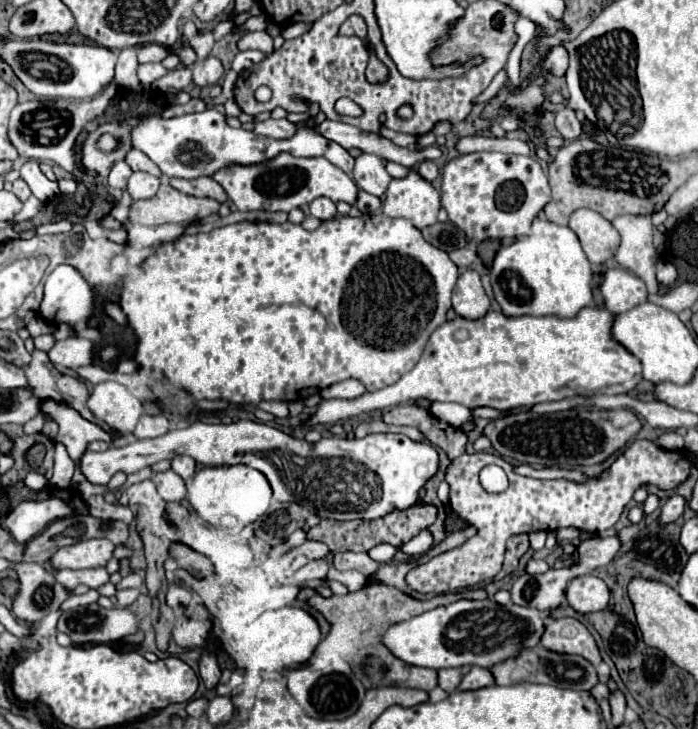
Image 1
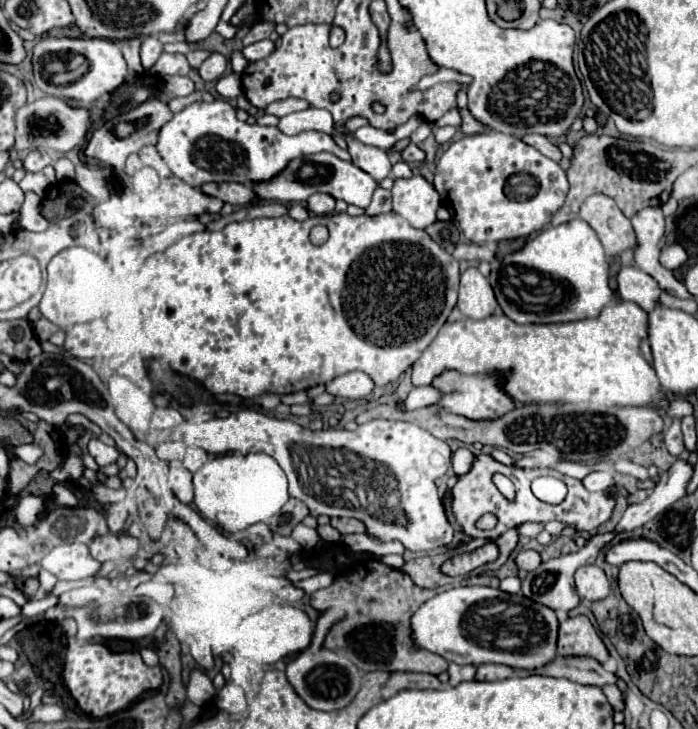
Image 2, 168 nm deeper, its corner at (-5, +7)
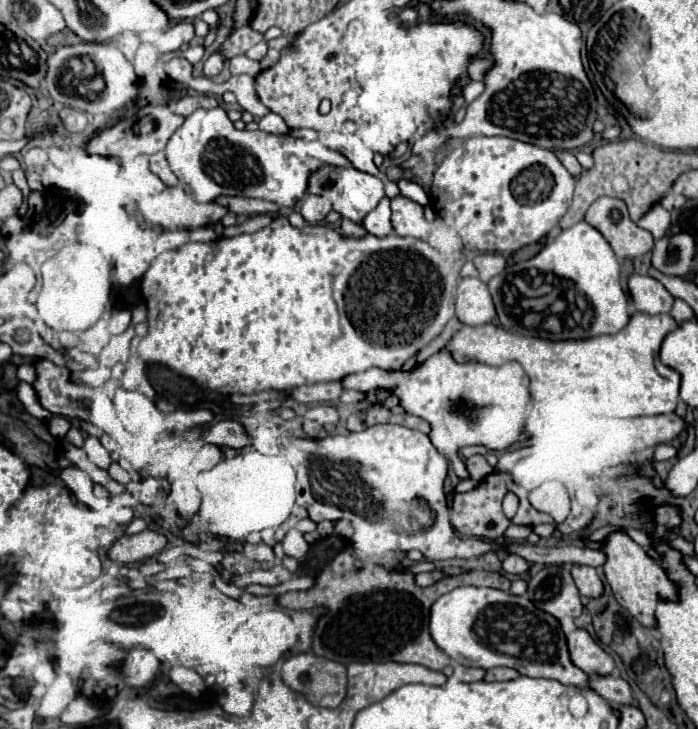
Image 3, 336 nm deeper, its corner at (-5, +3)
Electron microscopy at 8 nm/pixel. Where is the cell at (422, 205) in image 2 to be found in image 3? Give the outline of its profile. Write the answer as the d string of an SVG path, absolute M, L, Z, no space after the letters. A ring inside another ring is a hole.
M408 197L392 199L392 227L398 235L424 237L424 207Z

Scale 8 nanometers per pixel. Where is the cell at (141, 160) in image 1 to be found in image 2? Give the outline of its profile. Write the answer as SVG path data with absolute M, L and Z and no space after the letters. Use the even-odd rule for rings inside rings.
M148 145L148 147L144 147L144 149L140 149L140 159L142 159L142 163L144 165L148 165L148 167L152 167L152 169L156 169L156 173L160 175L160 177L172 177L172 171L168 169L168 165L164 163L164 159L160 157L160 153L158 153L158 149L156 147L152 147L152 145Z

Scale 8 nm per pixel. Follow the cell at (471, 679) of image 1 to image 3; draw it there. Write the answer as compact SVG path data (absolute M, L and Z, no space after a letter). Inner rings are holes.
M496 667L496 669L488 669L484 681L508 681L508 679L516 679L520 673L516 673L516 669L508 669L508 667Z

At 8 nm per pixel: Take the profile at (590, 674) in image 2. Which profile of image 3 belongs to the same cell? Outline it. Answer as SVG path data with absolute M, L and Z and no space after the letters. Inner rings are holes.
M590 675L588 677L588 687L596 693L600 693L606 701L610 703L620 703L620 705L630 705L632 695L630 695L630 685L622 677L612 677L612 675Z

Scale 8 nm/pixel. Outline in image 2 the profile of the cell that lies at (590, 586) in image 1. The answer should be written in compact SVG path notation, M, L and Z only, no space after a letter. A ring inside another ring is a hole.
M584 565L576 571L576 589L582 599L598 601L610 593L608 579L604 571L596 565Z

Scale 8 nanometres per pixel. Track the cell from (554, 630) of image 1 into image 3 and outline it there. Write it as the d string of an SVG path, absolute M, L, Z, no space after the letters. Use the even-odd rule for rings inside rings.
M576 629L568 635L568 651L572 663L588 675L608 675L614 669L614 659L590 637L586 629Z

